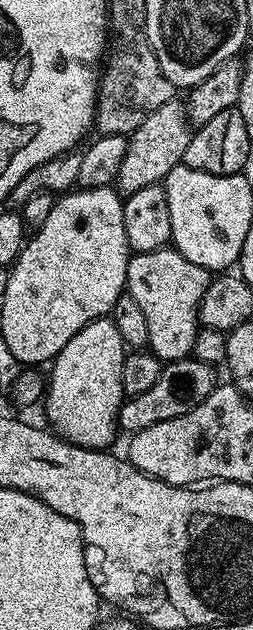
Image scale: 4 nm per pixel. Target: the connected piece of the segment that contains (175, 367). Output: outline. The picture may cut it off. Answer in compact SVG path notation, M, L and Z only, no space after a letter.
M193 355L183 360L172 360L163 363L160 379L144 394L126 396L118 411L118 426L123 433L133 434L140 430L148 430L148 426L156 426L156 422L164 422L168 418L180 418L180 414L188 414L208 394L212 394L220 377L217 376L215 365L195 360Z

